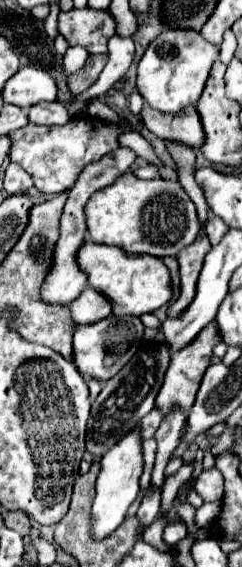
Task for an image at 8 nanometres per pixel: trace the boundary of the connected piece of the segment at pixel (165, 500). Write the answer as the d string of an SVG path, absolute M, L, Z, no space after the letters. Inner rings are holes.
M194 463L190 465L183 465L176 473L165 478L165 483L161 494L159 515L169 514L171 508L173 508L173 502L180 487L186 482L186 480L189 480L193 470Z

